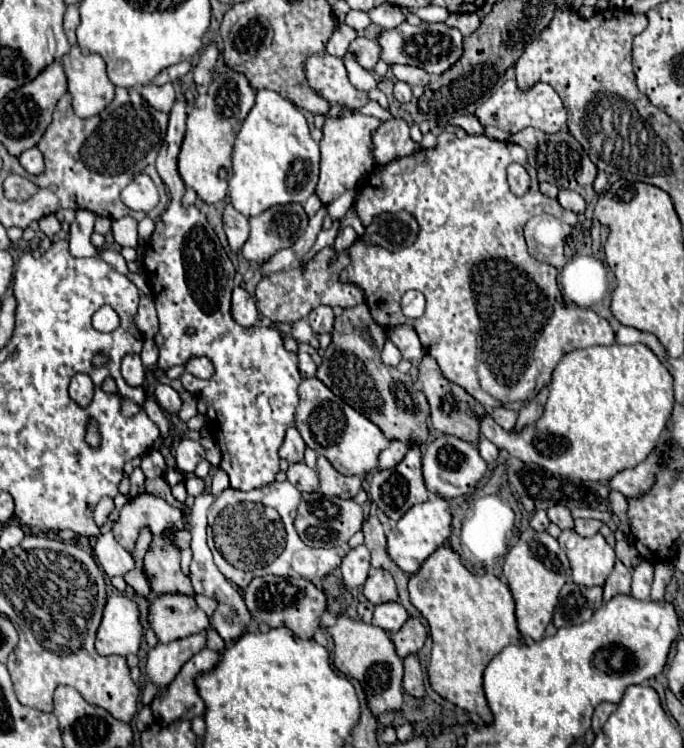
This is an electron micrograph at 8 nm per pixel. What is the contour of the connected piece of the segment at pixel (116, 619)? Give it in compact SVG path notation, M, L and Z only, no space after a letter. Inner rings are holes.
M108 593L104 617L96 635L98 655L130 655L138 653L142 639L142 625L138 621L138 607L124 595Z

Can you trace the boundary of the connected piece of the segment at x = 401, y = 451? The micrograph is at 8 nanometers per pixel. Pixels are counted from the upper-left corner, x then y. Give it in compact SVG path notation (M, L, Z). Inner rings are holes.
M396 439L390 441L390 445L380 453L380 469L392 469L392 467L396 467L404 459L406 451L408 451L406 443L396 441Z

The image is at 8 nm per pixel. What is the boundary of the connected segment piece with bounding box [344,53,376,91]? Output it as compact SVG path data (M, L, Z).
M350 53L344 55L344 65L346 65L346 69L348 69L350 83L352 83L356 89L360 89L360 91L370 91L370 89L376 87L376 79L374 79L374 75L368 73L366 69L362 69Z

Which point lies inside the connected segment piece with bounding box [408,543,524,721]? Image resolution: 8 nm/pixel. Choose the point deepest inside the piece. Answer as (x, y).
(471, 617)

